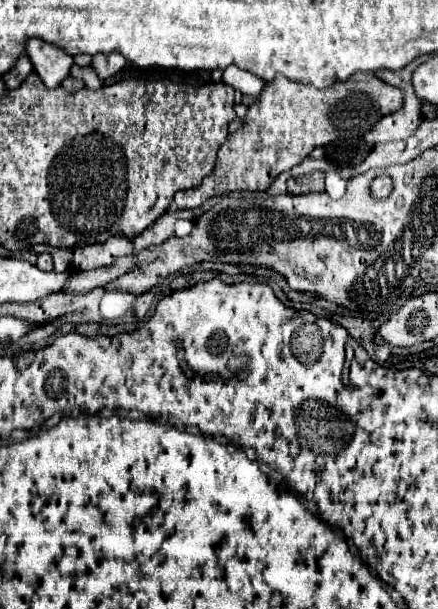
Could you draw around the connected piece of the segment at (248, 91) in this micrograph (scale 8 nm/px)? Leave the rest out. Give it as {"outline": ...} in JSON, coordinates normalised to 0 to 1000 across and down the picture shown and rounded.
{"outline":[[[543,110],[511,113],[511,136],[525,136],[534,146],[548,146],[557,156],[575,156],[575,159],[589,159],[598,143],[607,140],[603,133],[594,133],[594,126],[580,126],[575,120],[553,117]]]}

